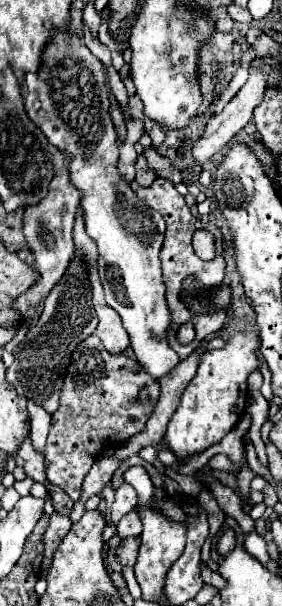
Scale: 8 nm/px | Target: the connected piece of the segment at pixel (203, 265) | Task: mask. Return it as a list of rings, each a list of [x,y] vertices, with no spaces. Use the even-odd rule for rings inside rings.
[[[156,179],[150,187],[146,187],[146,189],[142,189],[142,191],[144,191],[144,195],[146,195],[146,197],[144,197],[146,203],[148,203],[152,209],[160,211],[160,213],[164,215],[164,219],[166,219],[166,239],[164,239],[164,247],[162,247],[162,253],[160,253],[160,261],[162,261],[164,283],[166,283],[166,289],[168,289],[168,291],[166,291],[166,299],[168,299],[168,307],[170,307],[170,311],[172,311],[172,325],[170,325],[170,329],[168,329],[168,341],[170,341],[170,347],[178,353],[178,357],[180,357],[180,359],[186,359],[186,357],[202,343],[202,339],[206,339],[208,335],[216,333],[216,331],[224,325],[224,317],[227,317],[226,309],[219,309],[218,313],[208,313],[208,315],[192,315],[192,313],[186,309],[186,305],[178,299],[180,289],[182,289],[182,281],[184,281],[188,275],[196,275],[196,279],[198,279],[200,283],[208,285],[208,287],[210,287],[210,285],[218,285],[218,283],[224,279],[226,261],[224,261],[224,257],[222,257],[222,233],[220,233],[218,227],[208,227],[208,229],[216,235],[216,239],[218,239],[218,251],[216,251],[216,257],[214,257],[212,261],[202,261],[202,259],[194,253],[192,235],[194,235],[194,231],[202,229],[204,225],[202,225],[202,221],[198,221],[198,219],[190,213],[188,205],[184,203],[184,197],[176,191],[174,183],[168,181],[168,179]],[[188,319],[192,319],[192,323],[194,323],[196,337],[194,337],[194,341],[192,341],[190,345],[180,345],[178,339],[176,339],[176,329],[178,329],[178,325],[186,323]]]

